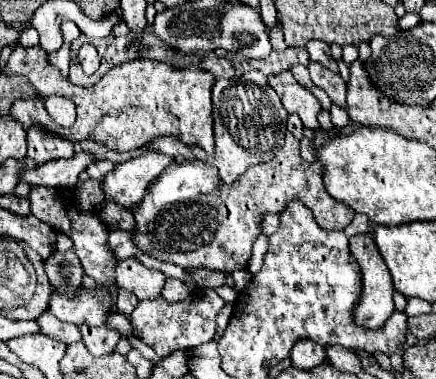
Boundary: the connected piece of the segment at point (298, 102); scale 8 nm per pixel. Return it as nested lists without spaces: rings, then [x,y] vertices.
[[[282,71],[278,75],[270,75],[268,83],[278,93],[278,97],[280,97],[280,101],[282,101],[282,105],[284,105],[284,109],[288,113],[300,115],[304,127],[318,129],[316,115],[318,115],[318,111],[322,107],[320,107],[320,103],[316,101],[316,97],[308,89],[304,89],[302,85],[296,83],[296,79],[292,77],[290,71]]]

